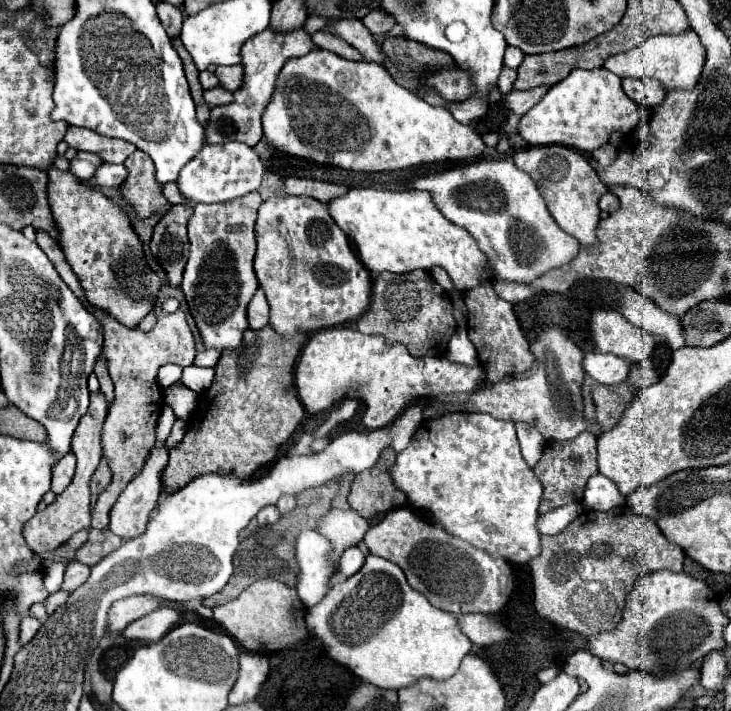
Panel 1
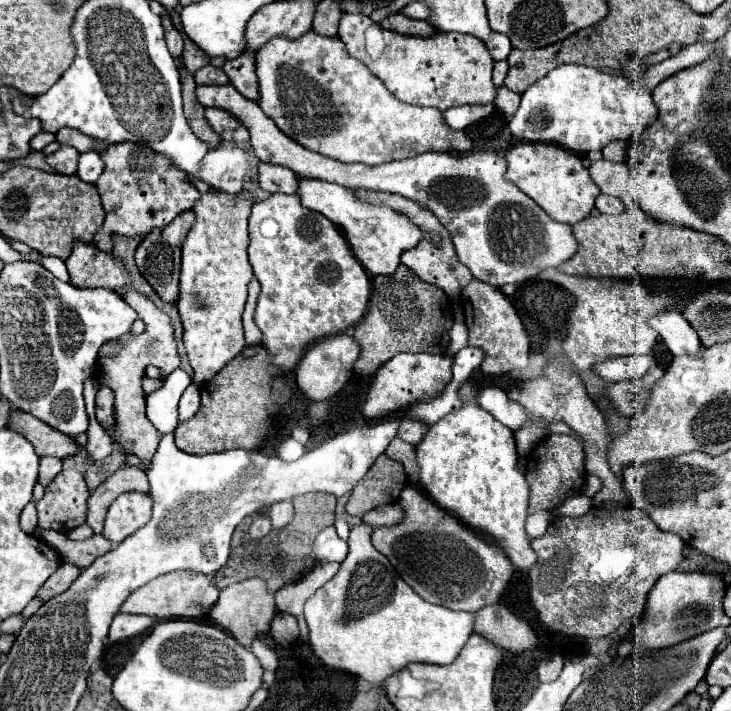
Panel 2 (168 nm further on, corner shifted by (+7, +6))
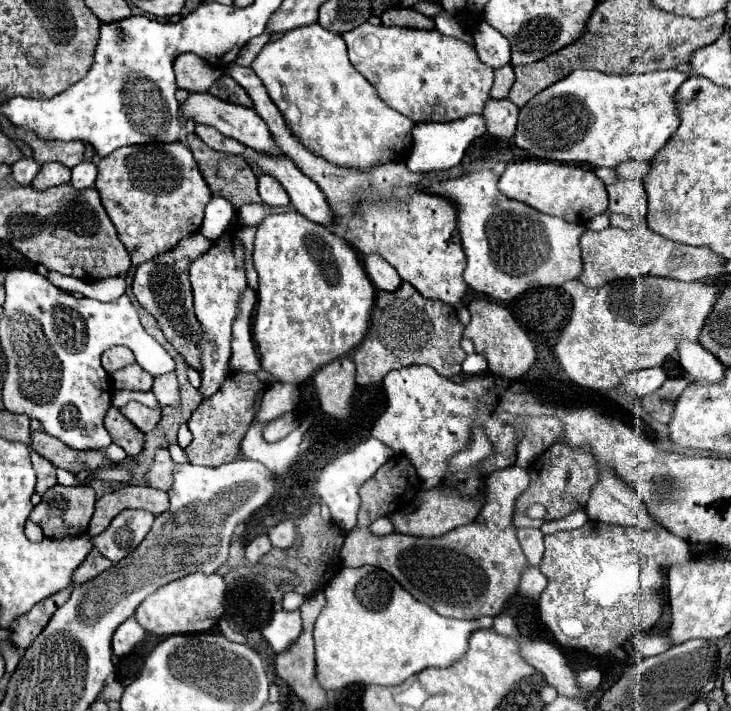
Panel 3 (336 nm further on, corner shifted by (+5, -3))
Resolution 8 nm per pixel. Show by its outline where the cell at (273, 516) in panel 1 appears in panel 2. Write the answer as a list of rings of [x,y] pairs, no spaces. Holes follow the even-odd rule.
[[[265,513],[257,515],[257,517],[253,519],[251,527],[249,527],[249,535],[251,535],[253,539],[261,539],[261,537],[267,535],[269,531],[271,531],[271,519],[269,519],[269,515],[265,515]]]

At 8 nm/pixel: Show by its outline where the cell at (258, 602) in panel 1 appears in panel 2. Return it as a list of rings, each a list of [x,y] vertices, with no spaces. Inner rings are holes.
[[[253,577],[253,579],[245,579],[239,583],[233,583],[225,589],[221,589],[221,595],[217,599],[217,603],[211,607],[209,617],[223,627],[225,631],[229,631],[243,647],[251,647],[251,641],[263,633],[269,633],[271,629],[271,621],[273,617],[277,617],[279,609],[275,605],[275,593],[269,591],[267,581]]]

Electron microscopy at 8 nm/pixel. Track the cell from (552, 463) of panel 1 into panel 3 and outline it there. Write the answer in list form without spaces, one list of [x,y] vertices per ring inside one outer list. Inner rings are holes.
[[[553,444],[547,452],[543,452],[543,456],[539,456],[529,468],[529,476],[531,476],[531,484],[529,488],[517,498],[515,502],[515,514],[513,514],[513,522],[517,528],[521,526],[533,526],[539,528],[543,522],[549,520],[559,520],[575,510],[583,510],[587,506],[587,500],[591,496],[591,488],[595,484],[597,476],[597,466],[595,466],[595,458],[591,458],[589,454],[585,454],[583,450],[575,450],[569,448],[565,444]],[[533,504],[541,504],[545,506],[545,516],[535,520],[527,516],[527,508]]]

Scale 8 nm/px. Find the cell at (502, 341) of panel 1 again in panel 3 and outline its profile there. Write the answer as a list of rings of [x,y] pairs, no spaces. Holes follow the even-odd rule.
[[[475,298],[469,304],[469,312],[471,312],[471,322],[465,326],[463,336],[473,340],[475,352],[487,358],[489,372],[505,378],[513,378],[513,380],[521,378],[533,366],[537,356],[535,346],[529,340],[527,332],[515,322],[515,318],[507,308],[503,308],[501,304],[489,298]]]

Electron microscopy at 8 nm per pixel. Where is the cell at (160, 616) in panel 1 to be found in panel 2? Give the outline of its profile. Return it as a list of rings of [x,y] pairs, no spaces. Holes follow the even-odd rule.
[[[117,613],[111,627],[109,627],[109,639],[111,641],[121,641],[121,639],[127,639],[127,637],[141,635],[147,629],[151,629],[155,623],[157,623],[157,619],[153,619],[151,615]]]

